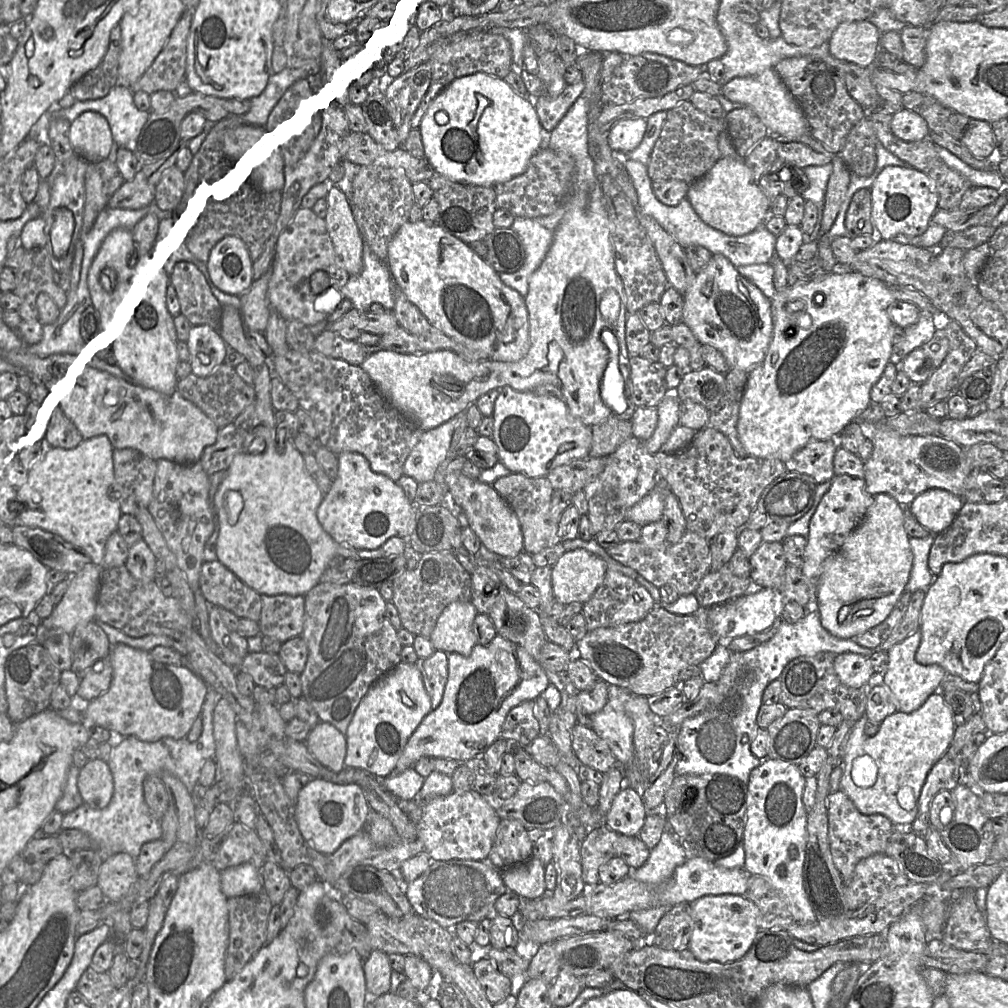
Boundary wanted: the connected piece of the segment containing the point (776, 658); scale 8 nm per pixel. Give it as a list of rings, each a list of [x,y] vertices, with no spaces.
[[[807,611],[806,615],[799,620],[796,623],[787,623],[785,621],[782,621],[781,625],[779,626],[777,632],[774,634],[772,638],[770,638],[767,642],[750,649],[744,653],[733,653],[731,661],[729,664],[725,667],[723,670],[721,677],[719,680],[716,681],[718,685],[718,689],[720,694],[723,696],[722,702],[715,707],[712,710],[704,711],[694,717],[690,717],[686,719],[677,729],[677,739],[676,739],[676,751],[677,751],[677,764],[675,768],[675,773],[676,774],[705,774],[705,773],[719,773],[719,774],[727,774],[731,775],[734,777],[739,778],[743,782],[748,782],[749,776],[751,771],[759,766],[762,763],[762,759],[757,758],[750,749],[751,742],[754,740],[754,738],[757,735],[759,726],[757,724],[757,715],[759,712],[759,709],[761,705],[763,704],[762,696],[765,688],[768,686],[769,683],[778,680],[780,677],[782,671],[786,667],[786,665],[792,661],[793,659],[796,659],[798,657],[803,657],[803,656],[815,656],[818,653],[826,653],[826,652],[832,652],[835,654],[842,654],[842,653],[856,653],[856,654],[861,654],[864,656],[870,656],[873,653],[874,650],[863,647],[859,645],[854,639],[843,639],[843,638],[838,638],[830,634],[822,625],[820,621],[820,615],[818,611]]]

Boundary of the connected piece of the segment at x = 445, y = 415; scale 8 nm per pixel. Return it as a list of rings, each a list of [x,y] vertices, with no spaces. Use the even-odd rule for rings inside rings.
[[[604,195],[599,209],[590,209],[587,203],[585,208],[570,208],[565,212],[543,262],[529,277],[529,289],[524,298],[529,315],[529,349],[517,362],[470,361],[451,350],[421,351],[412,354],[383,349],[368,354],[360,367],[378,392],[423,431],[435,428],[465,411],[486,392],[505,386],[518,391],[529,391],[542,384],[554,385],[563,393],[563,400],[570,413],[588,427],[615,415],[616,412],[602,397],[602,382],[606,370],[610,369],[611,365],[617,364],[618,376],[621,375],[619,358],[630,358],[625,328],[628,314],[631,313],[626,311],[626,295],[622,280],[615,270],[610,220],[604,207]],[[607,289],[615,290],[622,300],[621,310],[614,320],[607,320],[599,308],[602,295]]]

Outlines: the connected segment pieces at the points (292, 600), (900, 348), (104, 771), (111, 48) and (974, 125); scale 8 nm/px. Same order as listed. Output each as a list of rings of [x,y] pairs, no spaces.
[[[261,595],[260,634],[283,643],[302,635],[305,599],[302,595]]]
[[[920,312],[918,321],[904,329],[903,340],[893,346],[889,362],[899,366],[910,352],[927,343],[933,337],[935,331],[934,315]]]
[[[100,758],[89,759],[80,768],[77,787],[84,804],[93,809],[105,808],[114,790],[113,776],[107,762]]]
[[[117,25],[110,33],[107,52],[99,65],[75,82],[69,93],[80,102],[106,96],[118,84],[120,52],[121,28]]]
[[[978,119],[970,120],[960,141],[980,159],[988,159],[998,146],[991,123]]]

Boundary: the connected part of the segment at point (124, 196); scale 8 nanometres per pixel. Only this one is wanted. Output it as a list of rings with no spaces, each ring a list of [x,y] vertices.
[[[141,169],[130,182],[114,193],[108,206],[117,209],[137,210],[155,202],[156,186],[150,182],[150,177]]]

